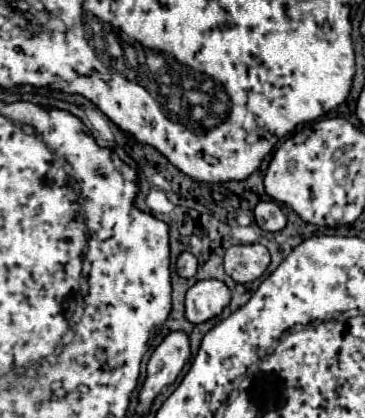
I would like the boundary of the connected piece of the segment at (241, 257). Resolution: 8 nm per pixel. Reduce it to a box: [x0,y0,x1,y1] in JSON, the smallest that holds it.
[224,244,270,284]

